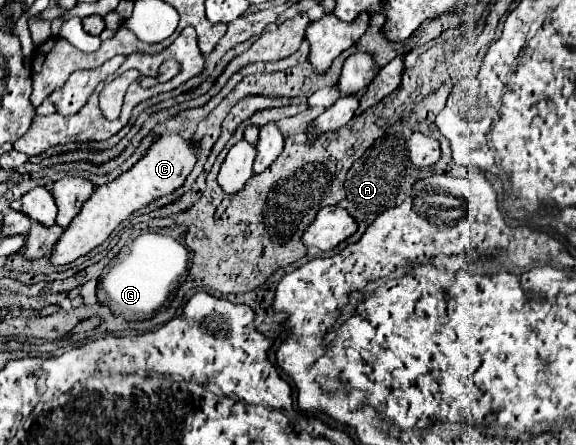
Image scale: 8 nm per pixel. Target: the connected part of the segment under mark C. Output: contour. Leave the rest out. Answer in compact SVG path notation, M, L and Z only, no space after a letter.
M179 134L161 136L157 142L153 142L153 146L145 154L145 158L141 158L131 170L127 170L117 180L95 188L91 198L83 204L81 212L63 230L61 238L53 246L49 262L55 266L71 264L79 256L85 256L95 246L103 244L107 240L107 236L113 232L113 228L117 224L121 224L127 216L131 216L135 210L141 210L147 204L151 204L153 200L175 192L179 186L183 186L185 178L193 170L193 166L197 162L197 152L199 152L199 148L191 140L183 140Z

